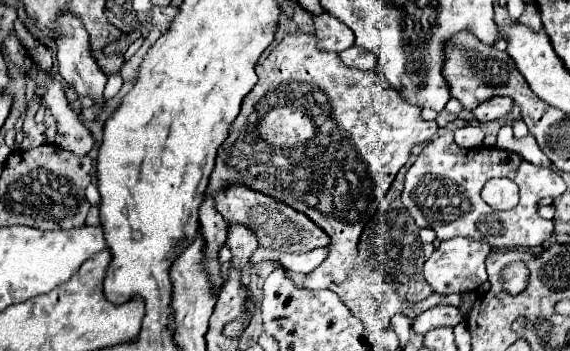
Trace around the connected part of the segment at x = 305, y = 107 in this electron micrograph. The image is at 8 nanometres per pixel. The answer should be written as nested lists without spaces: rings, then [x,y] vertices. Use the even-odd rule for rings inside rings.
[[[293,33],[287,35],[265,61],[257,63],[255,67],[259,83],[247,93],[241,105],[241,113],[231,125],[229,137],[221,143],[215,159],[215,169],[209,179],[209,189],[219,193],[231,185],[245,185],[253,191],[265,193],[275,197],[293,209],[305,213],[311,221],[323,227],[331,237],[331,251],[329,257],[307,275],[305,287],[307,289],[329,289],[339,295],[339,299],[353,311],[357,307],[355,317],[363,321],[367,331],[379,331],[389,325],[391,315],[405,313],[409,317],[419,315],[421,311],[437,305],[449,303],[459,305],[459,295],[437,295],[433,293],[423,303],[407,307],[395,293],[391,285],[387,289],[375,289],[369,281],[357,281],[353,275],[353,261],[357,257],[357,243],[359,235],[369,221],[369,217],[377,211],[381,199],[389,191],[397,171],[409,161],[411,149],[419,143],[427,143],[431,137],[437,135],[439,127],[437,121],[421,119],[421,107],[415,107],[395,91],[395,87],[387,87],[383,83],[383,75],[367,73],[367,71],[353,71],[345,67],[335,51],[323,51],[317,45],[317,35],[309,33]]]

